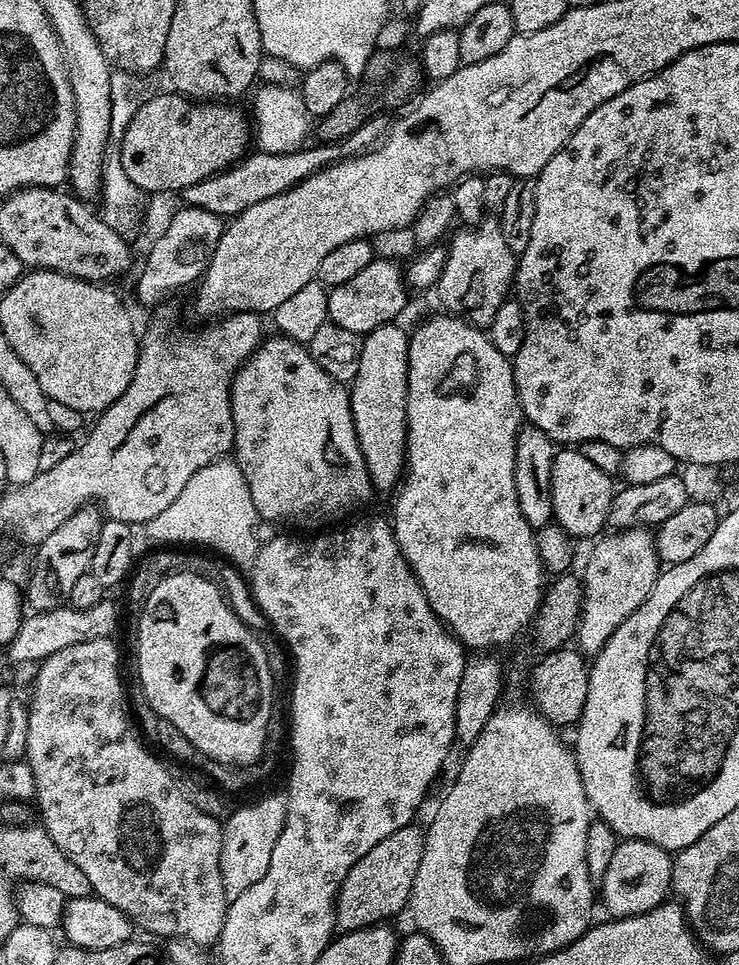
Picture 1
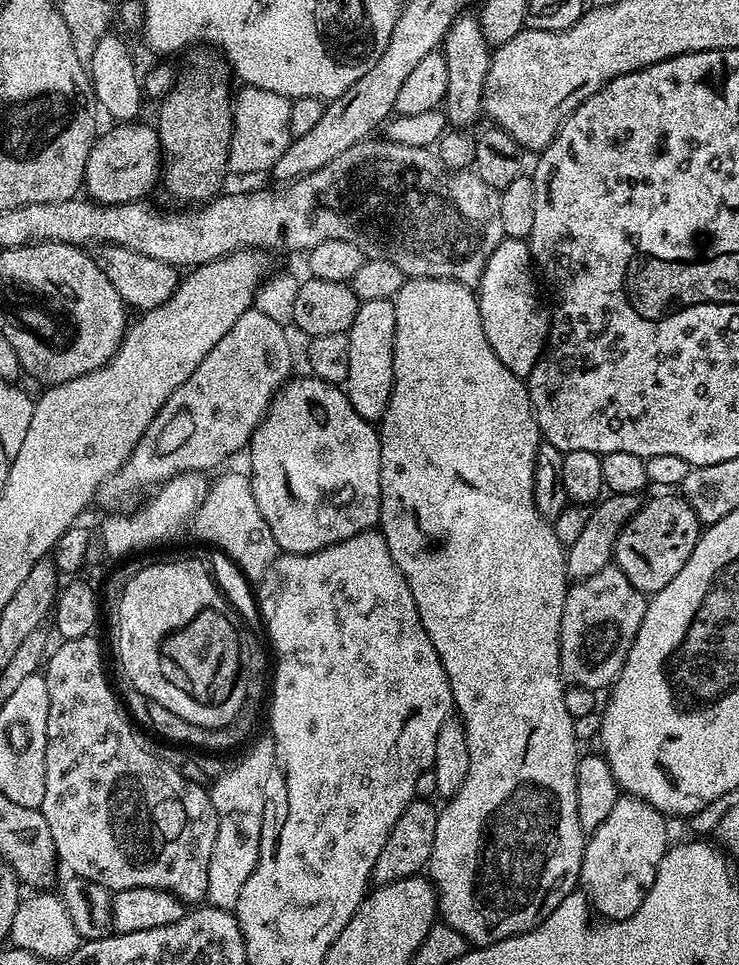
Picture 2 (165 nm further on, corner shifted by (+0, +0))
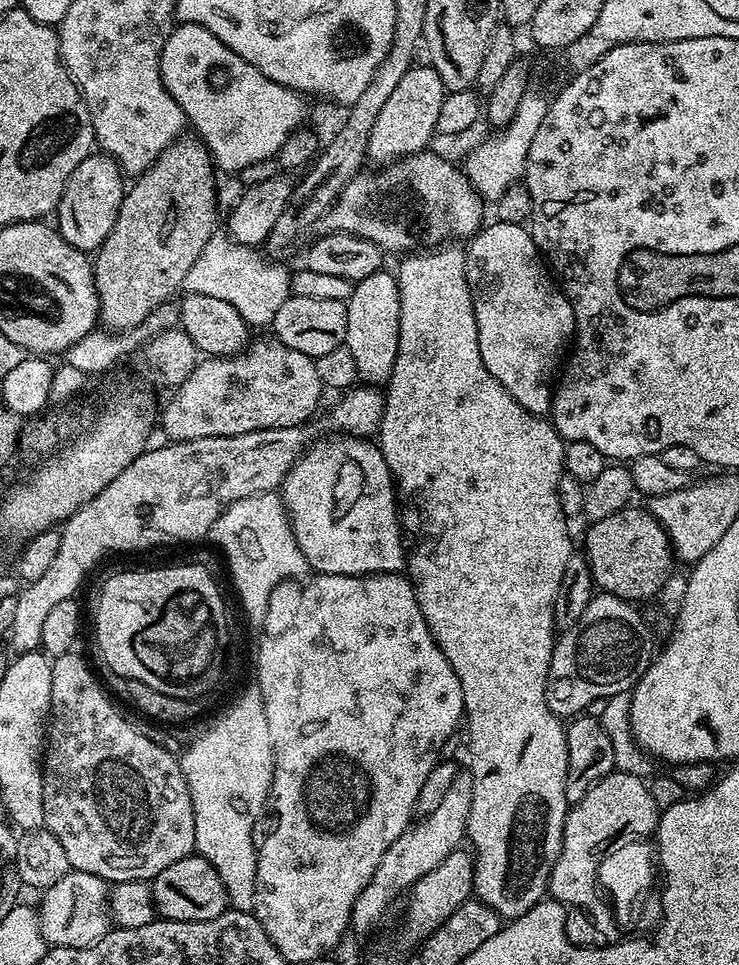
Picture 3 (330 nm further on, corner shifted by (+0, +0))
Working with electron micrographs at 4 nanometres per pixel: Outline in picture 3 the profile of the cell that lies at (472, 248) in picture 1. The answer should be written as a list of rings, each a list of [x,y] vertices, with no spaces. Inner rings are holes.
[[[433,150],[415,152],[390,164],[377,167],[376,172],[361,170],[346,182],[338,198],[322,217],[324,232],[345,232],[366,238],[385,253],[408,254],[417,247],[412,237],[412,224],[429,240],[429,245],[467,241],[485,223],[485,201],[474,190],[459,167],[443,160]]]

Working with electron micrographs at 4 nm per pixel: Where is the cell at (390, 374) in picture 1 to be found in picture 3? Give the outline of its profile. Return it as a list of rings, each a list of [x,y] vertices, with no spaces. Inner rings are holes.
[[[388,270],[370,274],[370,278],[362,278],[352,285],[352,293],[347,300],[348,325],[343,347],[350,350],[354,357],[354,366],[358,368],[358,377],[365,385],[384,386],[392,376],[394,358],[398,354],[398,326],[400,325],[400,291],[395,275]]]

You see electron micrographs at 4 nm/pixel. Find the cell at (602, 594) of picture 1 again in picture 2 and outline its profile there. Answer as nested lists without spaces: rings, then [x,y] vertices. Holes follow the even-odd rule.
[[[609,566],[598,570],[598,574],[590,574],[590,578],[575,581],[566,594],[560,627],[560,675],[565,685],[577,684],[593,690],[611,689],[626,662],[626,654],[630,654],[630,646],[634,646],[647,605],[645,593],[630,586],[630,578],[626,578],[618,567]]]

